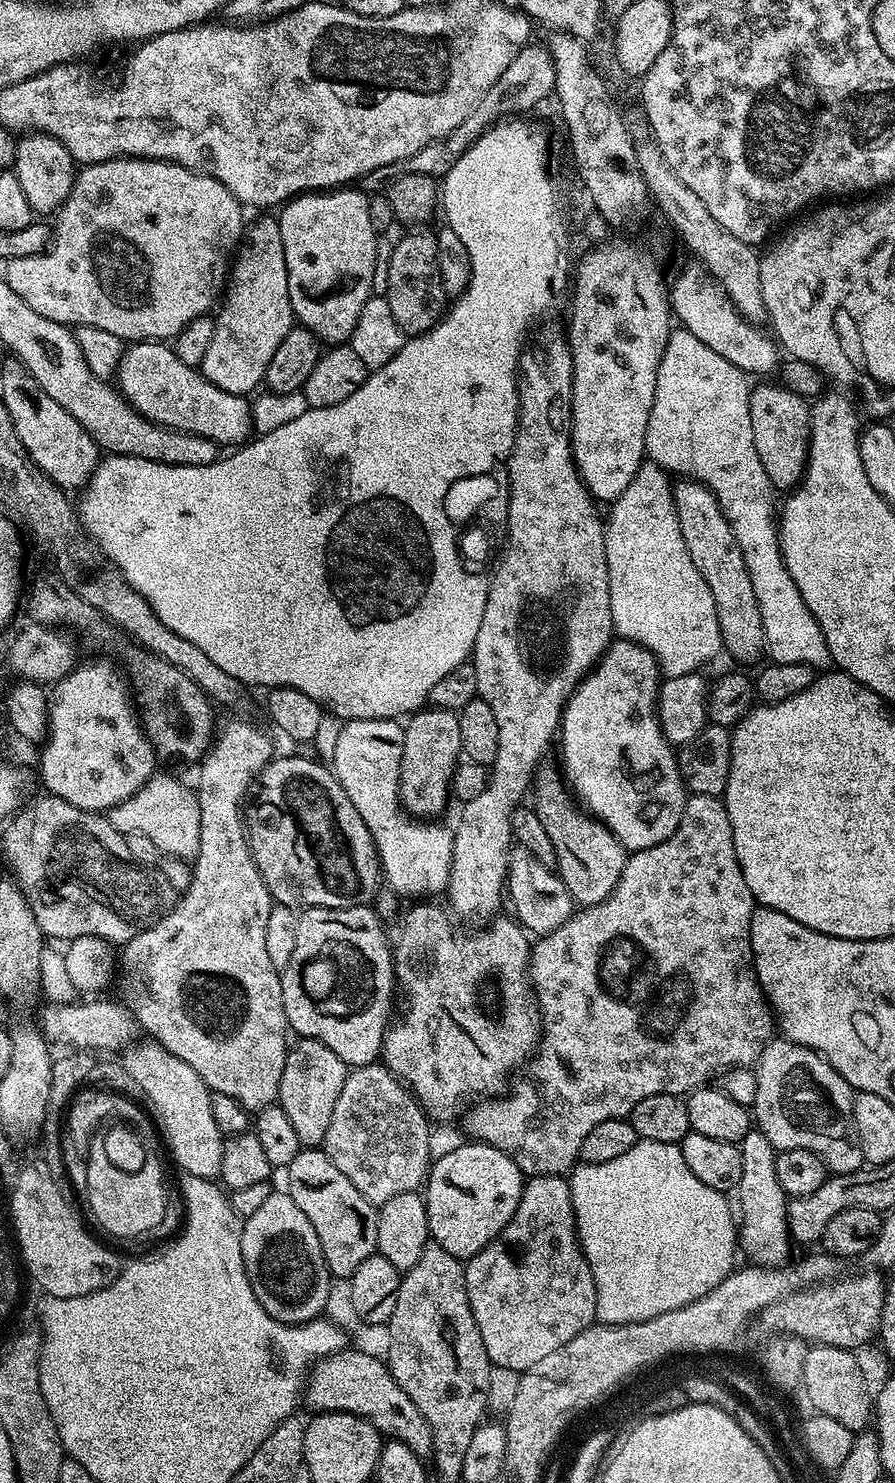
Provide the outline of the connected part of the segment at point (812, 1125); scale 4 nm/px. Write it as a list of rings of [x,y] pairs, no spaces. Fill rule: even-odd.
[[[787,1038],[769,1039],[756,1059],[757,1096],[754,1124],[773,1149],[810,1150],[822,1158],[829,1173],[857,1172],[864,1155],[852,1112],[854,1090],[826,1057]]]

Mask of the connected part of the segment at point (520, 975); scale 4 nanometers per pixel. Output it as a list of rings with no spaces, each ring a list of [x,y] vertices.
[[[416,902],[412,909],[404,916],[404,921],[400,924],[400,933],[394,936],[394,980],[404,991],[404,996],[408,999],[408,1009],[404,1012],[404,1017],[400,1021],[393,1023],[386,1035],[384,1035],[384,1050],[382,1053],[382,1063],[384,1067],[399,1076],[405,1085],[410,1089],[413,1096],[424,1109],[425,1116],[429,1121],[452,1120],[461,1115],[462,1108],[459,1104],[467,1096],[472,1098],[496,1098],[509,1087],[508,1075],[537,1051],[542,1040],[542,1012],[536,1002],[536,997],[532,990],[530,979],[530,936],[527,931],[515,919],[496,920],[493,919],[489,928],[463,928],[460,924],[455,924],[451,920],[447,907],[439,908],[436,904],[426,904],[430,902]]]

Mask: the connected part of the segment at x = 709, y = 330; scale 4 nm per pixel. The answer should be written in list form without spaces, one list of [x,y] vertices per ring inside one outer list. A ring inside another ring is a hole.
[[[691,262],[676,277],[670,280],[670,299],[673,317],[688,331],[694,334],[710,350],[722,354],[734,366],[756,378],[764,378],[767,372],[775,373],[782,364],[782,352],[777,341],[767,331],[760,329],[753,321],[747,320],[730,302],[722,286],[707,268],[699,262]]]

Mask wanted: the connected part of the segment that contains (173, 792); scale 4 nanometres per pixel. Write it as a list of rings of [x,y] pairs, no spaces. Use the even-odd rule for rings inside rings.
[[[152,775],[133,796],[117,804],[115,808],[109,808],[106,819],[123,833],[140,829],[161,853],[169,857],[191,861],[198,854],[200,845],[200,804],[191,787],[179,784],[172,776],[160,775]]]

